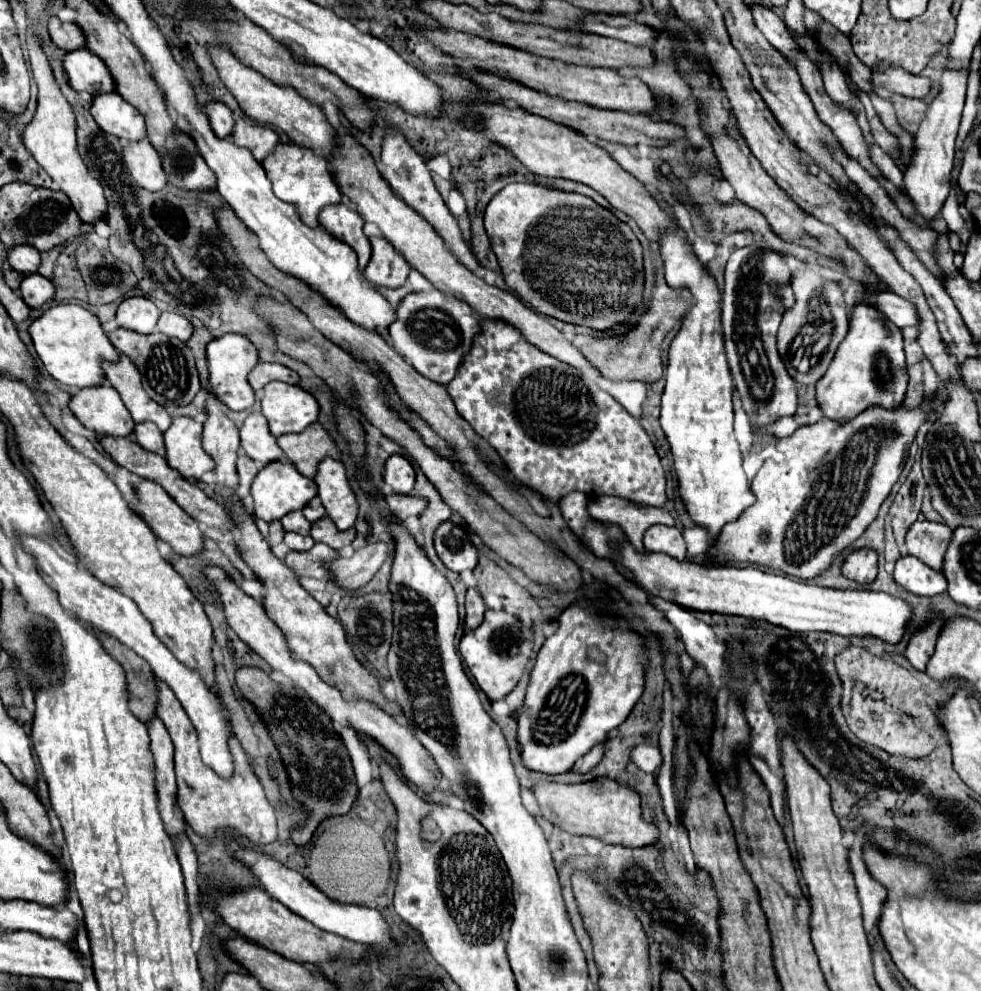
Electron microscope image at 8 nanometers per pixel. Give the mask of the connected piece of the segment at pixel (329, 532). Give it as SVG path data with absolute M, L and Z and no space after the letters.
M327 516L321 518L321 520L317 520L317 522L313 522L313 526L311 526L311 538L315 542L323 542L323 544L335 548L335 550L341 550L343 546L351 544L353 538L355 538L355 534L357 534L355 528L339 530L333 524L333 520L329 520Z

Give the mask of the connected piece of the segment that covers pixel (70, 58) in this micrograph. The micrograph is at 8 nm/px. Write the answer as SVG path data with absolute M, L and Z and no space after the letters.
M87 48L67 52L63 66L69 78L69 86L77 92L89 92L97 96L97 94L109 94L115 90L109 68L97 54L93 54Z

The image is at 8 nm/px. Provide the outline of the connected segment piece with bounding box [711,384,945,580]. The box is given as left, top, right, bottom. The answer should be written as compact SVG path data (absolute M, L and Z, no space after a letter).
M939 384L937 392L933 396L923 396L923 402L915 408L905 408L903 404L891 410L873 406L853 420L835 422L821 418L815 424L799 426L791 436L779 438L775 444L775 454L763 462L751 482L755 504L745 508L735 522L725 524L711 546L711 556L719 562L763 564L803 580L819 576L831 568L833 560L877 518L879 506L901 476L907 446L913 444L919 426L929 420L931 412L943 408L943 404L945 384Z

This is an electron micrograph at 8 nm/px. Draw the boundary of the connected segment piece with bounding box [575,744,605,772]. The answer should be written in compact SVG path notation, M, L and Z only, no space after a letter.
M597 744L597 746L593 746L585 756L581 756L581 760L577 760L577 764L575 764L575 768L577 770L581 770L581 772L587 772L589 768L593 768L599 760L601 760L601 756L603 756L603 752L605 752L605 748L603 748L603 744Z

